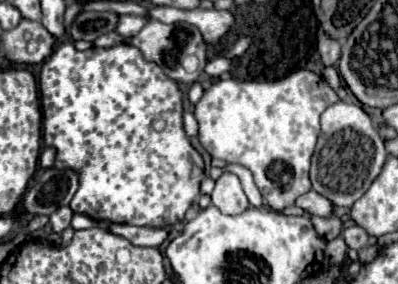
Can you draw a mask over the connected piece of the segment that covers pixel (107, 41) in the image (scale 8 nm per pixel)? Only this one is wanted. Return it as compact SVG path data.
M112 32L112 34L102 34L98 40L93 42L93 46L100 48L112 48L112 46L116 46L116 44L122 44L122 42L124 42L124 38L120 38L120 34Z

